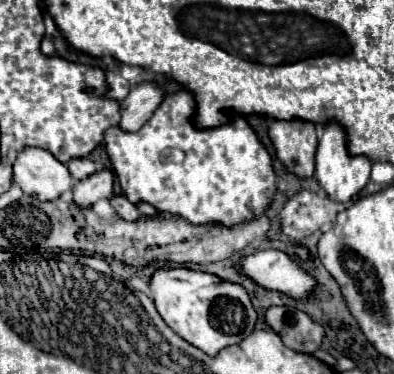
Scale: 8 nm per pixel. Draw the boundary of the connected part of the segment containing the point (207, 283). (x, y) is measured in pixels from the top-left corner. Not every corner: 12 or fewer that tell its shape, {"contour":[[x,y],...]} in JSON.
{"contour":[[157,270],[167,326],[207,356],[255,330],[245,288],[207,272]]}

